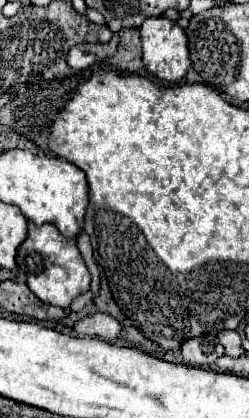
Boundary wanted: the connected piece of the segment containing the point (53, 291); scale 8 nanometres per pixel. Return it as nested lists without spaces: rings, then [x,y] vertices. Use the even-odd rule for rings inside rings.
[[[28,224],[28,236],[24,244],[18,246],[16,254],[18,268],[26,274],[28,288],[40,298],[44,304],[68,308],[72,300],[90,288],[90,274],[88,268],[78,252],[78,246],[74,240],[64,240],[60,232],[56,232],[54,224]]]

